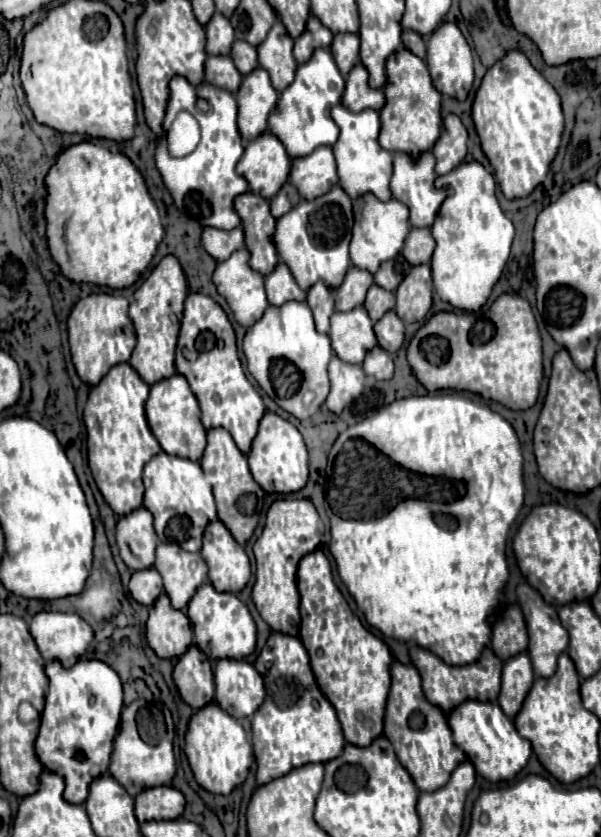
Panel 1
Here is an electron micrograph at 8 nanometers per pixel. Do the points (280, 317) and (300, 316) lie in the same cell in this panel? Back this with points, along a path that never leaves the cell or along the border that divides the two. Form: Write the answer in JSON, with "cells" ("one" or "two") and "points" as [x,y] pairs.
{"cells":"one","points":[[290,317]]}

